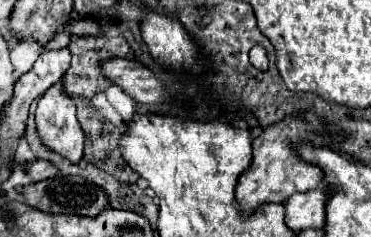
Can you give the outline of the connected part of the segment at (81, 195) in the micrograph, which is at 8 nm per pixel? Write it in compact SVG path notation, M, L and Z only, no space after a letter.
M56 176L32 186L20 186L16 188L32 208L48 214L76 214L76 216L98 216L98 212L106 210L108 204L108 194L104 188L86 182L80 176Z

